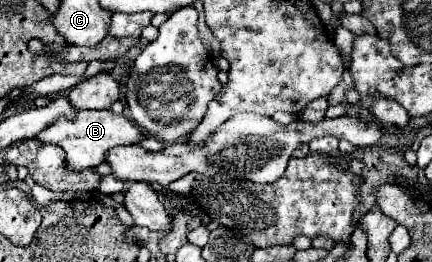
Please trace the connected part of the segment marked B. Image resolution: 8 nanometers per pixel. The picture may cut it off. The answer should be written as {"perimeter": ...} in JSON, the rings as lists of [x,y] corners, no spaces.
{"perimeter":[[[110,109],[104,111],[76,111],[74,119],[60,117],[56,123],[48,125],[36,135],[42,143],[54,143],[66,153],[66,167],[70,171],[90,169],[102,163],[102,155],[116,145],[134,145],[144,139],[142,131],[124,115],[114,115]]]}

